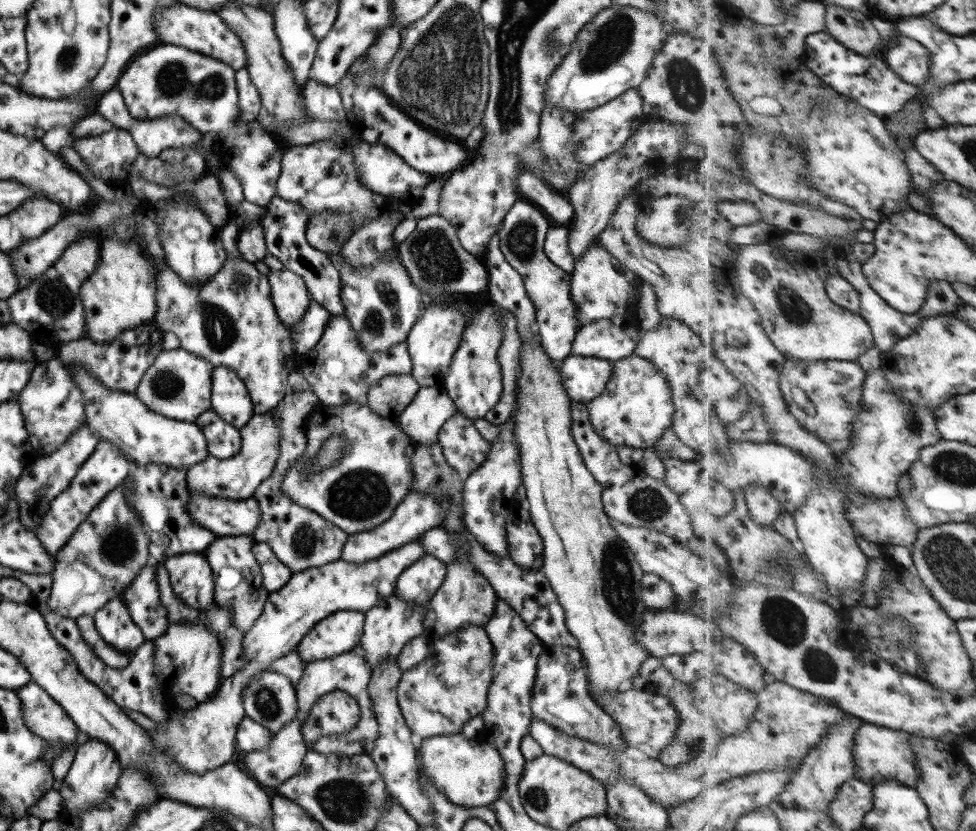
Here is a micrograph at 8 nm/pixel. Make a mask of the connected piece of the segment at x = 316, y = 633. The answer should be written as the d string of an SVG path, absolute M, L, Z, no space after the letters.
M336 611L314 625L297 646L302 662L332 658L359 647L365 613Z

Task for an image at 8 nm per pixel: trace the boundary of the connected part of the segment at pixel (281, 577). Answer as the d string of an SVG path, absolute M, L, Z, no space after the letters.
M255 541L254 545L252 553L260 565L260 574L262 574L264 588L269 593L280 590L290 580L293 573L288 566L278 560L268 544Z

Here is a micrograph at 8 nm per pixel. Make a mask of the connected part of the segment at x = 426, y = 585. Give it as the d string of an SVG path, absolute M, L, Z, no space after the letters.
M425 553L417 562L414 562L400 573L396 583L395 594L400 595L400 597L406 599L406 601L412 601L412 604L420 605L420 608L426 612L428 603L430 603L436 591L440 589L440 585L444 582L446 573L447 565L444 564L444 562L441 562L432 554Z

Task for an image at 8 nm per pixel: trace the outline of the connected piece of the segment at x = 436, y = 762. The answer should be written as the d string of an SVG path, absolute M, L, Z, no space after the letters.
M462 732L424 738L420 746L417 751L420 753L422 771L428 775L428 781L432 781L434 787L438 787L450 802L464 807L490 807L502 794L506 771L504 759L496 747L466 738Z

